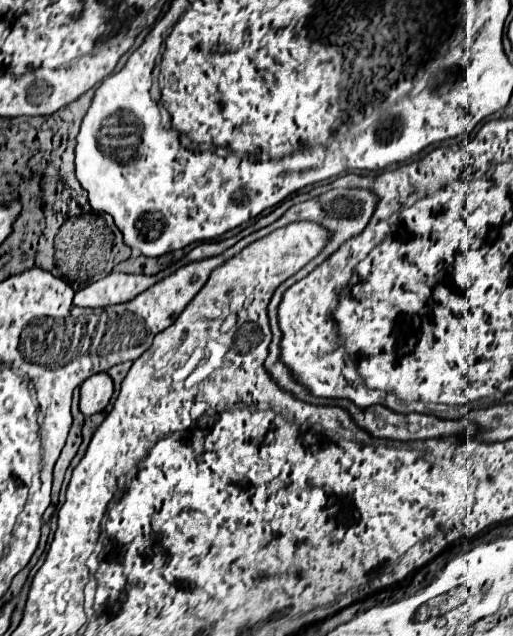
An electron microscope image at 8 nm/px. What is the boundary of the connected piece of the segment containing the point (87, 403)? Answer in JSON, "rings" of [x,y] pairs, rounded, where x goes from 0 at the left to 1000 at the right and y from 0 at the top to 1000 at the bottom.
{"rings":[[[205,583],[166,596],[166,602],[158,605],[158,649],[181,653],[201,646],[220,621],[220,612],[220,596]]]}

